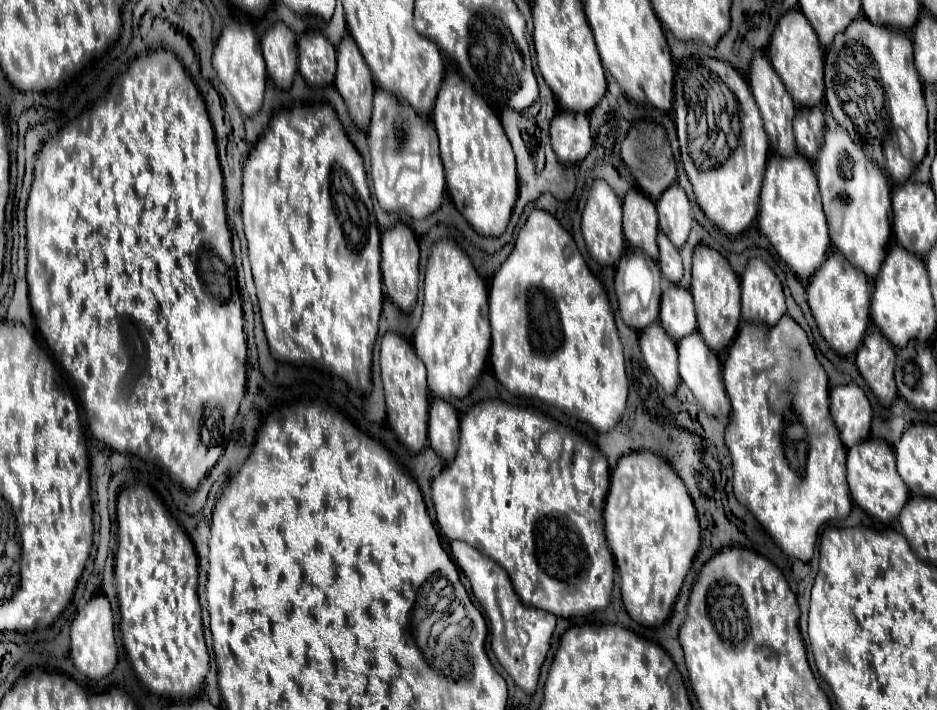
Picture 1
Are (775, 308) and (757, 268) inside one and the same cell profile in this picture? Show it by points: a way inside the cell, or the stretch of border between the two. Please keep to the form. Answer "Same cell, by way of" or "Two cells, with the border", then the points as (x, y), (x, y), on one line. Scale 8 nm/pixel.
Same cell, by way of (774, 309), (748, 289)

